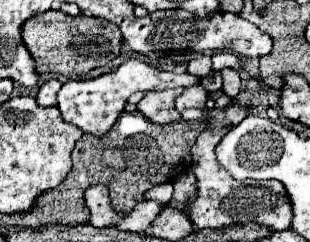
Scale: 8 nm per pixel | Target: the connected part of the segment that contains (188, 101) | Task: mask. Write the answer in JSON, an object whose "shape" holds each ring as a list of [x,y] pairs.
{"shape":[[[198,81],[194,87],[184,89],[184,93],[176,99],[176,109],[178,109],[178,111],[190,109],[190,107],[206,109],[206,101],[208,101],[208,93],[206,93],[206,89],[204,89],[204,87],[200,85],[200,81]]]}

